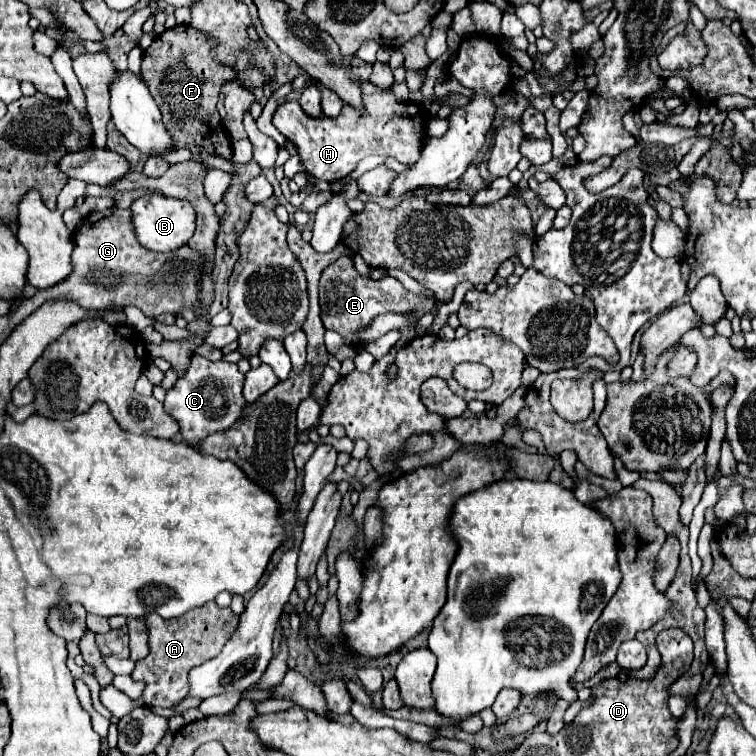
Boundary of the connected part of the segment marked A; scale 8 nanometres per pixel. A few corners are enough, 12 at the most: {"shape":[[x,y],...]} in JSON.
{"shape":[[215,601],[145,617],[133,679],[147,707],[175,707],[187,673],[219,655],[239,617]]}

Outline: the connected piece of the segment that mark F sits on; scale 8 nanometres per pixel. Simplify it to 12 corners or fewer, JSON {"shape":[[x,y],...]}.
{"shape":[[189,25],[161,33],[141,71],[175,149],[233,163],[215,109],[231,71]]}

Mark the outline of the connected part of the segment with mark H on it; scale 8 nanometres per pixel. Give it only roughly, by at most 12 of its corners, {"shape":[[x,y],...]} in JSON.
{"shape":[[393,91],[309,117],[295,99],[273,125],[327,183],[367,155],[413,163],[429,113]]}

